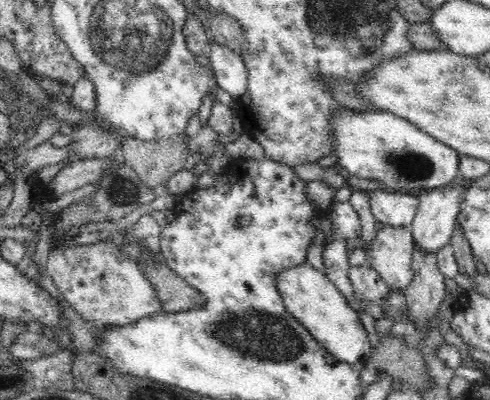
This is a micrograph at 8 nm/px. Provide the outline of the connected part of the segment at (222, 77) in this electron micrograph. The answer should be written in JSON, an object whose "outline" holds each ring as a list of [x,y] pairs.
{"outline":[[[216,42],[207,51],[215,81],[235,100],[240,98],[248,86],[248,70],[242,55]]]}

